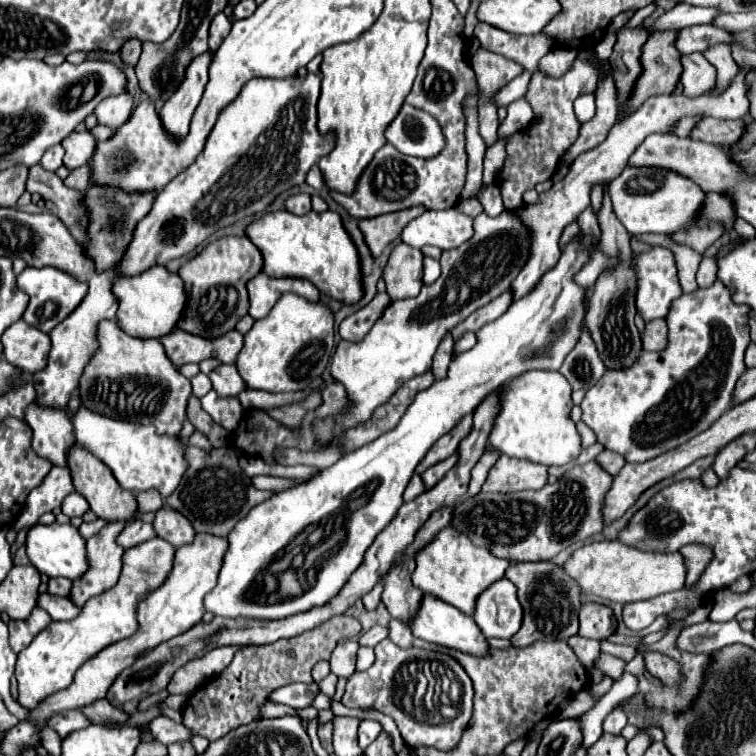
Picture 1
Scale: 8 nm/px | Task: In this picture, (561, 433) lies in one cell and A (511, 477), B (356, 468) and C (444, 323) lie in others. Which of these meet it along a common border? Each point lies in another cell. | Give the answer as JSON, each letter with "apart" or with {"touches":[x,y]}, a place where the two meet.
{"A":{"touches":[526,459]},"B":{"touches":[531,370]},"C":"apart"}

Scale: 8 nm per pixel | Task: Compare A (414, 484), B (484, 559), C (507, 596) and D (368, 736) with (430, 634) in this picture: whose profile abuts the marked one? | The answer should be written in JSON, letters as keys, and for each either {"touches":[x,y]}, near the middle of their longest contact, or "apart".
{"A":"apart","B":{"touches":[450,604]},"C":{"touches":[479,627]},"D":"apart"}

